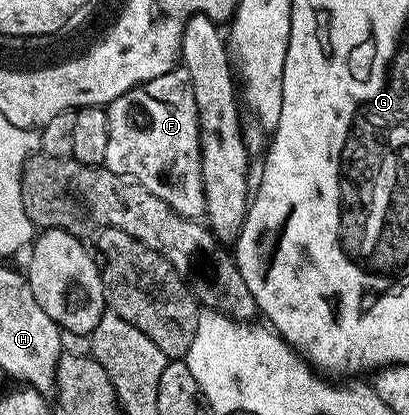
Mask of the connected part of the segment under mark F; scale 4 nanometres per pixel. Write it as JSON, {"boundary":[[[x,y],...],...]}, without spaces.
{"boundary":[[[178,66],[173,72],[162,74],[162,78],[154,78],[150,82],[134,86],[126,94],[114,98],[111,104],[107,105],[106,111],[108,113],[108,125],[110,126],[110,138],[106,141],[106,158],[103,167],[109,168],[111,172],[119,176],[134,178],[136,183],[146,190],[150,190],[150,194],[154,194],[166,201],[180,216],[185,216],[191,220],[200,220],[206,212],[204,207],[204,183],[202,182],[202,154],[200,153],[200,111],[196,109],[194,90],[187,70],[182,66]]]}

